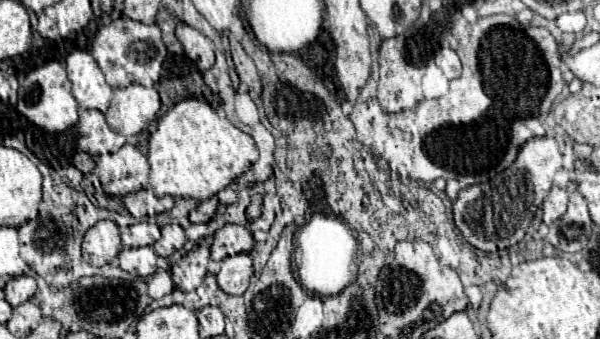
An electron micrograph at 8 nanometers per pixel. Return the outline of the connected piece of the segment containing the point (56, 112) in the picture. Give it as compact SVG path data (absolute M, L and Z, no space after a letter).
M50 60L26 74L18 90L18 112L46 132L64 132L78 122L78 104L70 92L70 80L60 62Z

